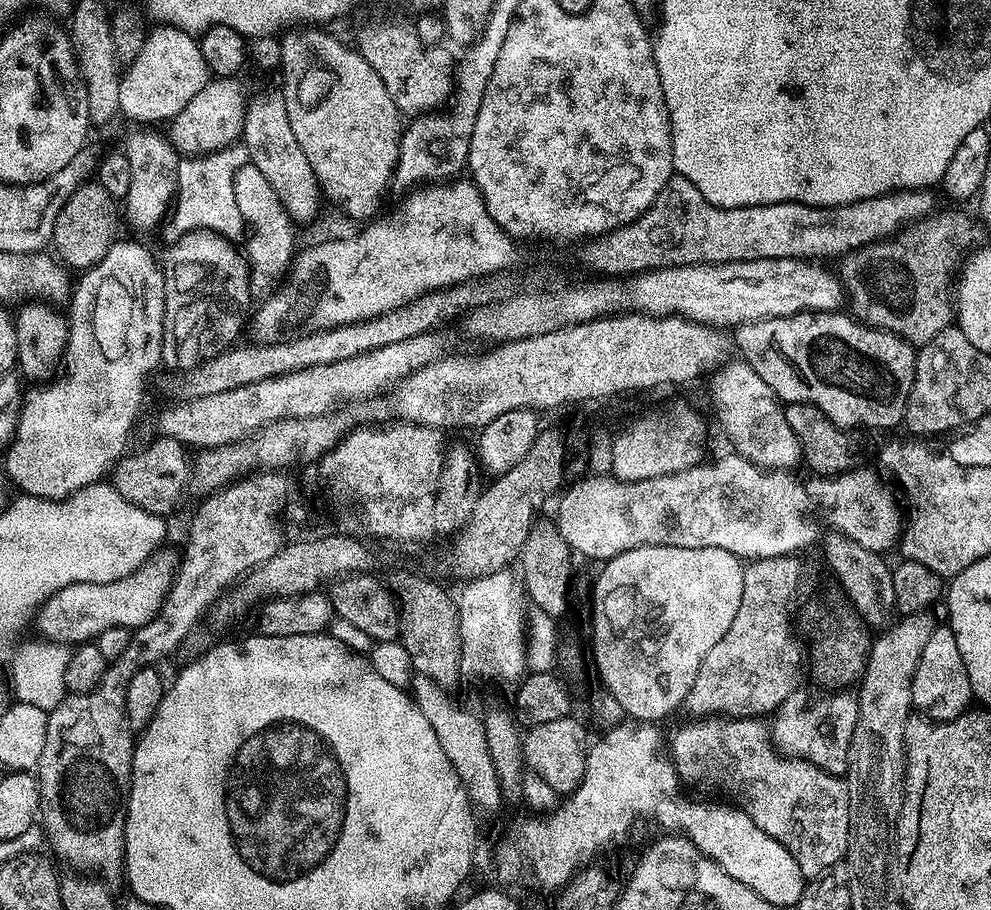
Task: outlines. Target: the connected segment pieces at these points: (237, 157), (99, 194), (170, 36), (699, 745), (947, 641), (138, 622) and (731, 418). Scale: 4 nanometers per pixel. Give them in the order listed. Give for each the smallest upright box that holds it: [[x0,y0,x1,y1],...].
[[178,146,246,233],[51,182,118,270],[121,26,208,122],[678,718,850,874],[912,627,973,722],[38,559,174,646],[712,364,802,470]]

